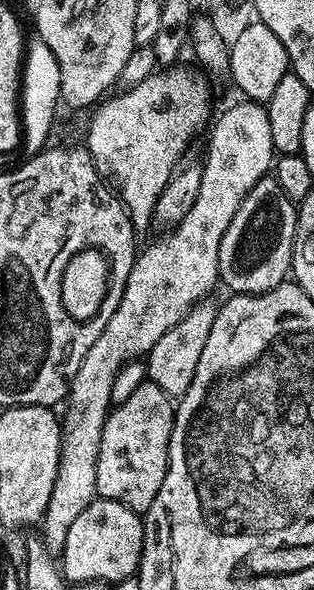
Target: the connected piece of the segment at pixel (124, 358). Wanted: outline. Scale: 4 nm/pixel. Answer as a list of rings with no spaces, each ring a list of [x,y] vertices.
[[[239,100],[235,106],[230,106],[222,115],[213,119],[209,127],[210,143],[206,146],[206,162],[201,163],[202,179],[200,180],[200,196],[196,196],[196,204],[188,208],[188,216],[184,216],[172,232],[166,232],[155,246],[139,253],[132,264],[132,272],[128,272],[128,284],[124,284],[124,296],[120,296],[120,304],[116,312],[112,312],[112,320],[104,324],[104,332],[88,348],[88,356],[80,364],[76,376],[70,382],[68,403],[70,407],[66,415],[61,415],[62,447],[60,448],[60,462],[56,472],[56,484],[52,488],[52,500],[48,500],[46,517],[40,523],[41,541],[46,543],[46,549],[51,552],[61,551],[64,539],[68,537],[68,528],[72,528],[76,516],[92,504],[97,495],[96,488],[96,460],[100,456],[100,436],[104,432],[106,415],[111,409],[112,384],[120,372],[120,368],[127,362],[133,362],[149,355],[150,349],[168,332],[193,306],[209,299],[214,285],[219,285],[218,261],[220,260],[220,240],[224,232],[228,232],[228,224],[232,224],[232,216],[244,204],[244,196],[252,192],[254,185],[261,178],[271,173],[272,163],[276,158],[276,151],[272,144],[272,131],[268,124],[268,112],[260,102]]]

